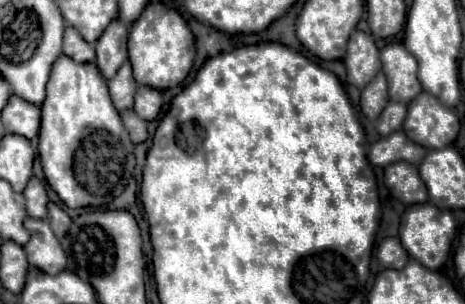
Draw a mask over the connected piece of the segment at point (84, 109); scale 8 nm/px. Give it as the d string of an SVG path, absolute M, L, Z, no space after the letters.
M62 55L52 65L50 81L46 85L46 99L42 103L38 153L40 153L40 161L42 161L42 169L44 169L48 185L58 193L58 197L68 207L100 205L100 199L90 195L82 185L78 185L78 181L74 179L74 173L72 173L74 151L78 149L78 145L84 137L84 131L88 127L104 129L114 137L124 135L124 125L120 121L118 111L112 105L106 81L98 73L98 67L94 63L76 63L70 57Z

